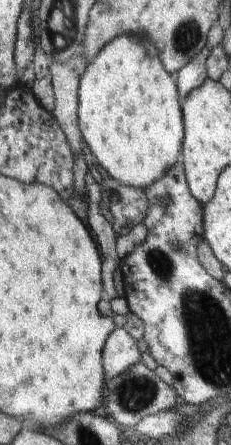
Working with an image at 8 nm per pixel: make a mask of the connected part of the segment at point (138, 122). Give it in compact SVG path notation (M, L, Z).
M120 35L87 65L79 79L77 118L97 163L123 186L144 190L180 161L184 120L176 82L144 37Z

